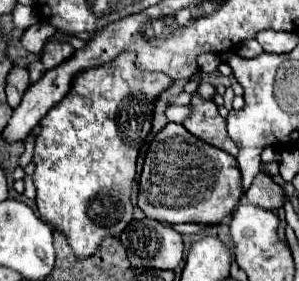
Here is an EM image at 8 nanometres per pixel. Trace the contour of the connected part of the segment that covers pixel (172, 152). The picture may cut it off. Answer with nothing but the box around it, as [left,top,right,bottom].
[138,123,242,223]

